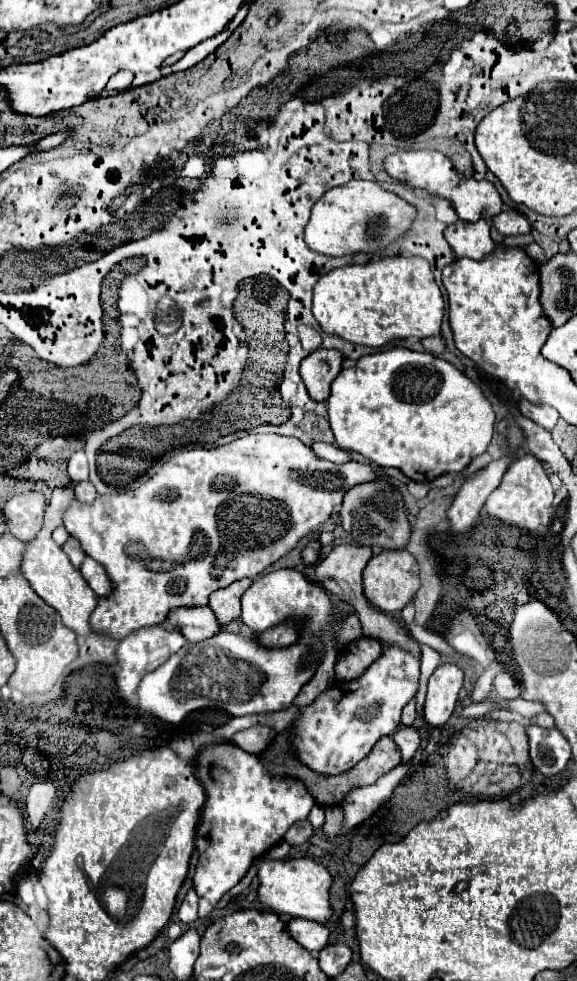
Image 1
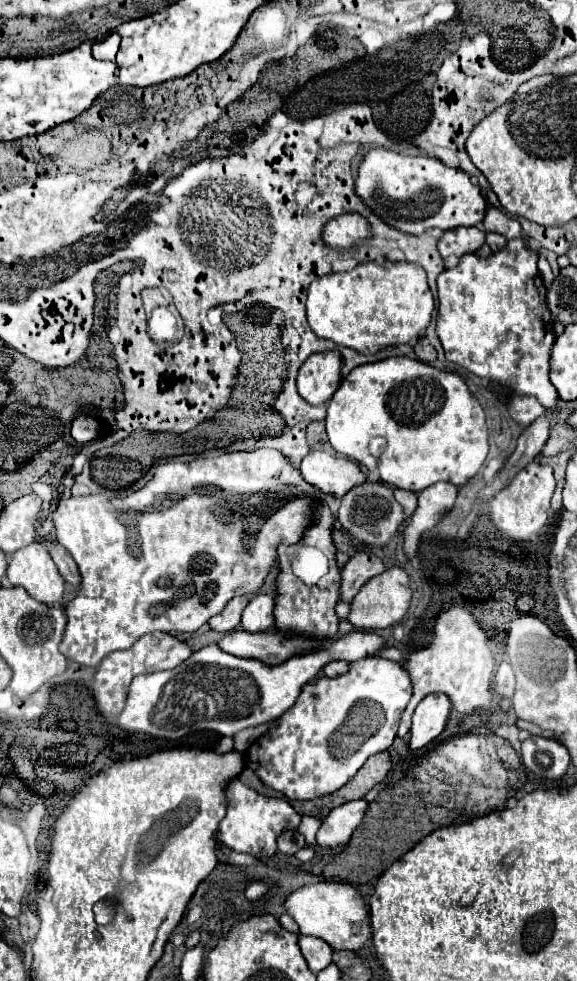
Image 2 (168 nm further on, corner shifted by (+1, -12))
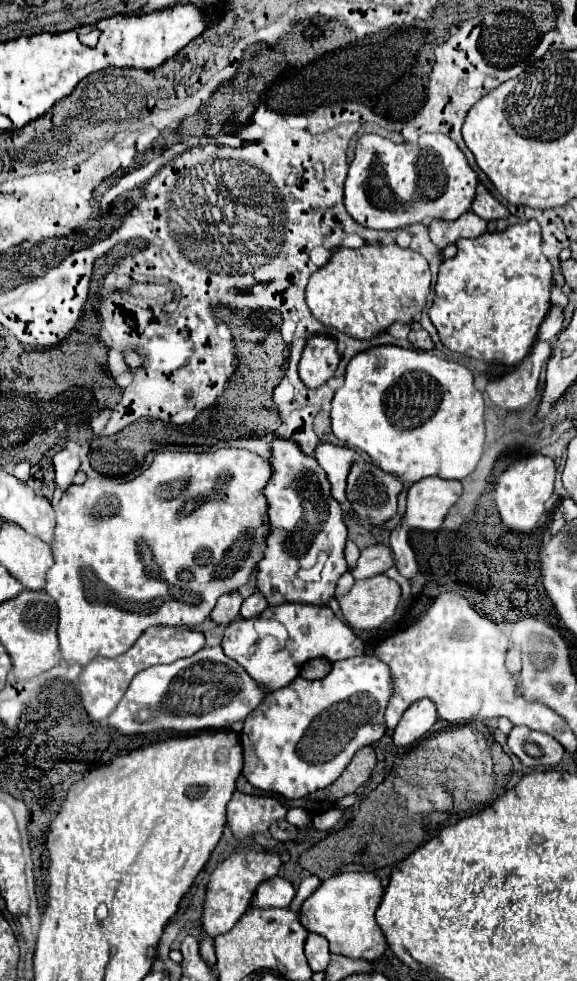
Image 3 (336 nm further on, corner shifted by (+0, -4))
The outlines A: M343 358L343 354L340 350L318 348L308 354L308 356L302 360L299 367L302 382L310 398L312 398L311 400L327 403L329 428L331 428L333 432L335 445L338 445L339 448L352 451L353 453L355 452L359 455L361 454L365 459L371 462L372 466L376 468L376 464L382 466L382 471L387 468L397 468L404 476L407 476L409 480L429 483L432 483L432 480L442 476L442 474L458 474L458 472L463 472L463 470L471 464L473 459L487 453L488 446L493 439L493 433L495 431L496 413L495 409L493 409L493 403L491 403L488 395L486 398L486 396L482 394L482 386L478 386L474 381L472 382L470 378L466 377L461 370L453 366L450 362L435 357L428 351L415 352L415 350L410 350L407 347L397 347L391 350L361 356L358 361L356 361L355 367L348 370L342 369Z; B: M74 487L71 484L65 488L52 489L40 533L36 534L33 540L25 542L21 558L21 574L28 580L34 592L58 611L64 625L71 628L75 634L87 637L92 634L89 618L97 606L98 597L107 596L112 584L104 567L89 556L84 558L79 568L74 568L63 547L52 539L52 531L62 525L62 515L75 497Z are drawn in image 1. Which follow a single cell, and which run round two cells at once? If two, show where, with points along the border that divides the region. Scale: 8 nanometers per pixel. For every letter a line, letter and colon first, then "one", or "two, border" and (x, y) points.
A: two, border (342, 369), (331, 381), (330, 393), (325, 401)
B: two, border (79, 568), (78, 571), (84, 581), (97, 597)

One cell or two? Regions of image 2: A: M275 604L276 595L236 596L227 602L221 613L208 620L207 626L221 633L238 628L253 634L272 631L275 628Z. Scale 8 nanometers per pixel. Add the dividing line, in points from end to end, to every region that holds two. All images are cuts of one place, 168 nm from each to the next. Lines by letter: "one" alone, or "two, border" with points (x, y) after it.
A: two, border (249, 596), (249, 601), (242, 611), (239, 627)

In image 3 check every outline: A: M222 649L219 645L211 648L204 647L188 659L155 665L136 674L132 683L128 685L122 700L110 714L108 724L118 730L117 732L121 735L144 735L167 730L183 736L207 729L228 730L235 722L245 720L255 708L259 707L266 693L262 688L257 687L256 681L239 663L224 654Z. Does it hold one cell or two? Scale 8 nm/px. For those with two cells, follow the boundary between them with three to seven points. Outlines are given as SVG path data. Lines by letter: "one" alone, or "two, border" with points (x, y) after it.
A: one

